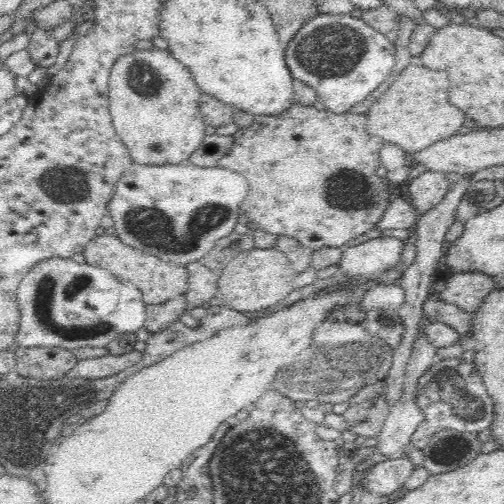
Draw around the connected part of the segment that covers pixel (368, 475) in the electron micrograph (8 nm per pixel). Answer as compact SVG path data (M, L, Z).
M405 455L376 463L364 471L364 487L370 493L386 497L388 494L400 491L415 468Z

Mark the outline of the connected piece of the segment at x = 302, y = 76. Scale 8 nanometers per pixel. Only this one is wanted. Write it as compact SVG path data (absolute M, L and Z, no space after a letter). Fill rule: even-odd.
M318 13L287 44L285 61L293 80L310 85L328 111L344 114L392 74L396 47L384 34L351 13Z

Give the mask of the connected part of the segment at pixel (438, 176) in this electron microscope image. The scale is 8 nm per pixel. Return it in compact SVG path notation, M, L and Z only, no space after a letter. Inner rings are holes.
M427 170L408 182L408 200L418 215L424 215L444 199L450 183L446 173Z

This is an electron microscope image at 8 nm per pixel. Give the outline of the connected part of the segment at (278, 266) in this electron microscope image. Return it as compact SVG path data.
M274 247L267 250L268 252L262 250L242 252L220 271L219 296L224 296L221 299L225 306L243 313L254 312L274 306L294 290L295 286L292 284L297 273L288 261L288 256Z

